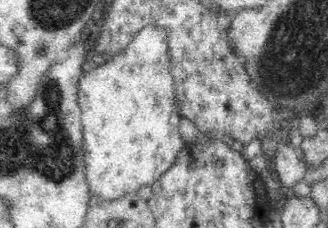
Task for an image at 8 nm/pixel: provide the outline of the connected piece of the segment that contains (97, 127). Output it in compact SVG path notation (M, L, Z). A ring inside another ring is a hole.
M148 25L134 35L132 42L122 52L104 59L98 68L86 70L80 75L77 95L82 110L83 162L91 196L114 200L138 191L140 186L150 186L174 164L186 144L180 135L183 118L180 104L175 98L167 38L162 27Z

